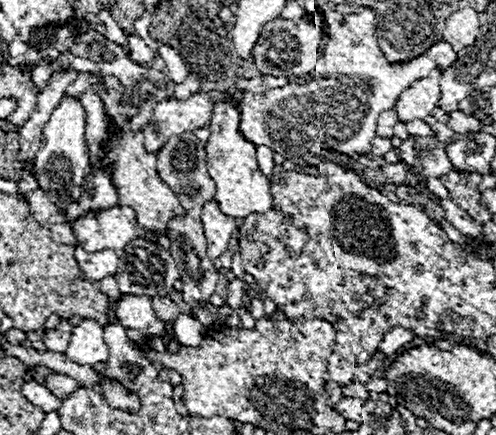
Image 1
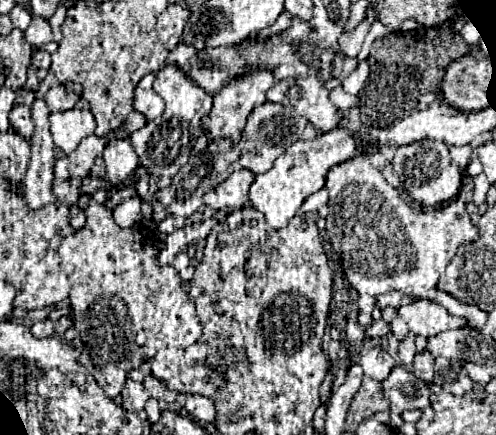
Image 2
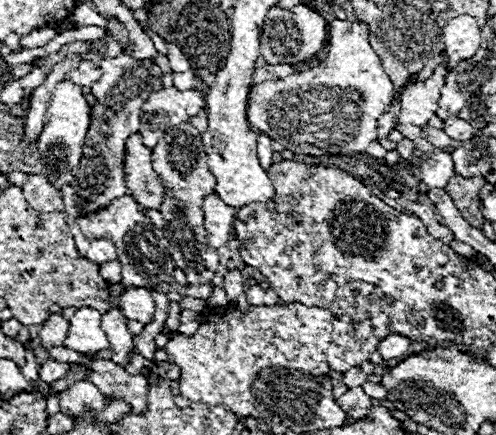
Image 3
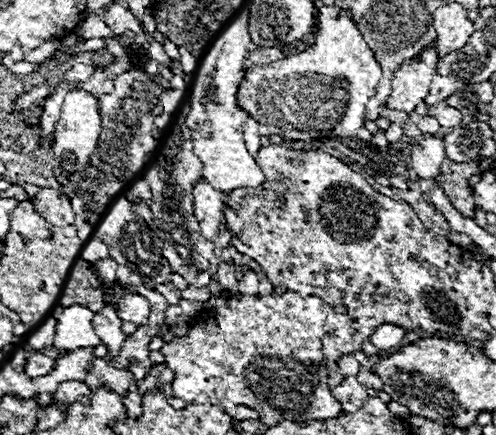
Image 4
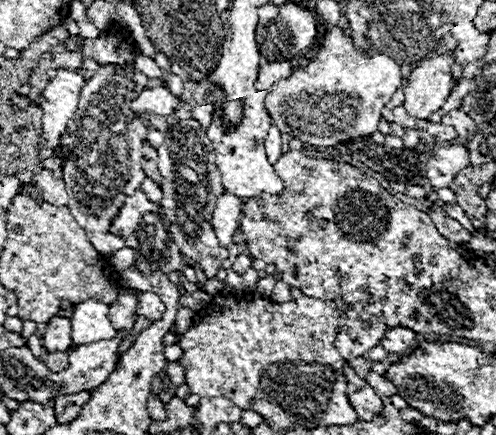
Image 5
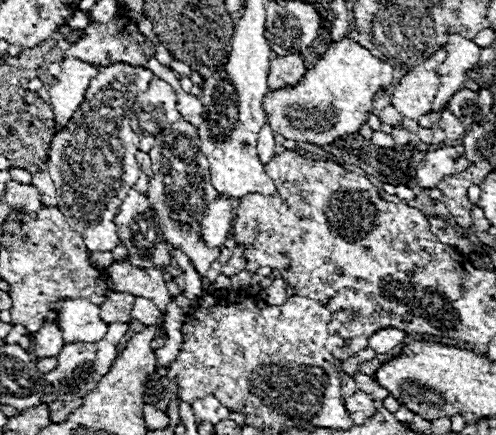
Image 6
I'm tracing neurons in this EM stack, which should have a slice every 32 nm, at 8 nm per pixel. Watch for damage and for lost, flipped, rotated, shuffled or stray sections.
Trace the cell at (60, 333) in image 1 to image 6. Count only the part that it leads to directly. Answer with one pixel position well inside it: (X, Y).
(48, 343)

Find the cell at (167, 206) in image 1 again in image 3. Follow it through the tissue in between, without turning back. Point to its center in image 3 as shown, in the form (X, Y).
(145, 186)

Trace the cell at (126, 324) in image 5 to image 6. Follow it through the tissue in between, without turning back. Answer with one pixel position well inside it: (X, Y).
(118, 306)

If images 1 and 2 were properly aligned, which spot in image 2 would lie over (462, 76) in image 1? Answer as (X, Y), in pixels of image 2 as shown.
(465, 347)

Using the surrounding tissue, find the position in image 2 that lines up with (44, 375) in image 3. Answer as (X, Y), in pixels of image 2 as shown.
(14, 109)

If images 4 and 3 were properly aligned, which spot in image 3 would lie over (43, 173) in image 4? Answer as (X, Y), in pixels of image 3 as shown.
(32, 159)

